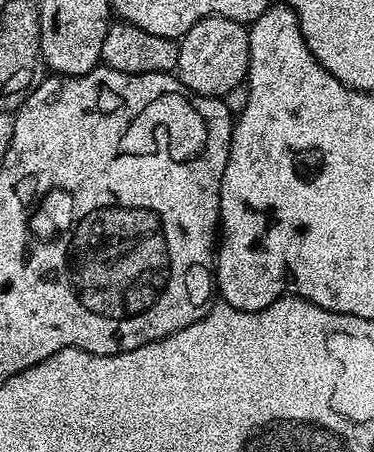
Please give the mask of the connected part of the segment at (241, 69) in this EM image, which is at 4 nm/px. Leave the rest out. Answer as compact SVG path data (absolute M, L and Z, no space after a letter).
M210 16L197 22L178 46L178 78L200 96L221 98L245 82L250 67L250 34L243 23L222 16Z

